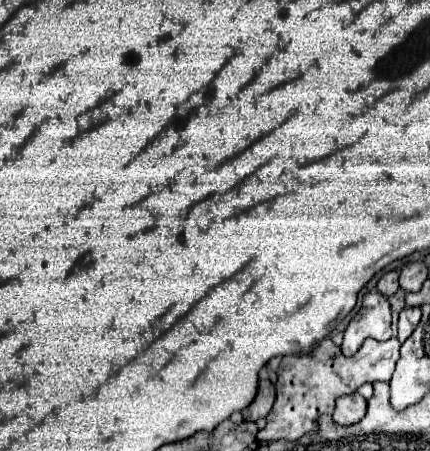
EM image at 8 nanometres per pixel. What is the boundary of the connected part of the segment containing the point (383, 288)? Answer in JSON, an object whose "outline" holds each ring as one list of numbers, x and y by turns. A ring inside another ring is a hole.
{"outline":[[388,271,388,273,384,273,382,277,380,277,380,281,378,281,378,291,382,293,382,295,386,295,386,297,390,297,390,295,394,295,396,291,398,291,398,271]]}

